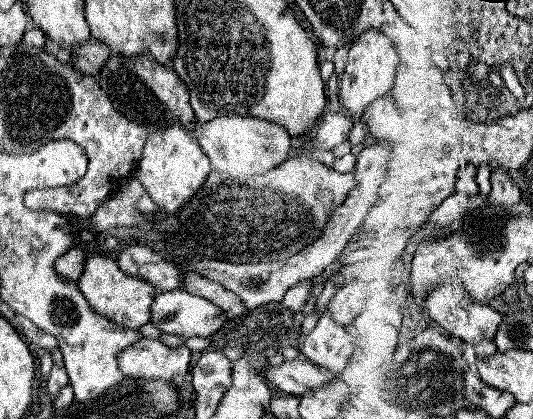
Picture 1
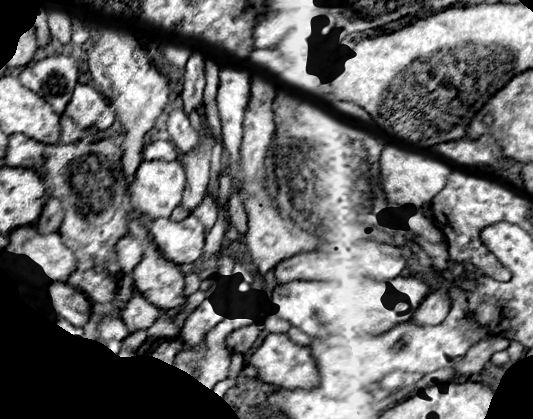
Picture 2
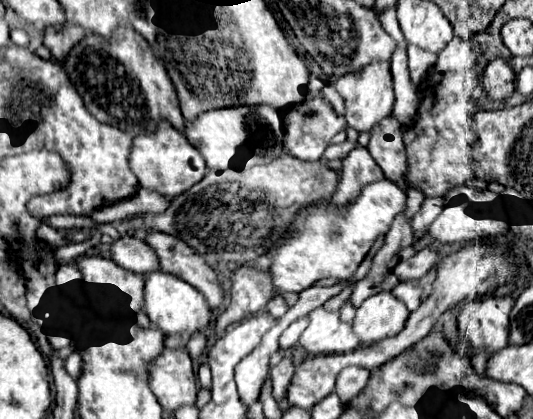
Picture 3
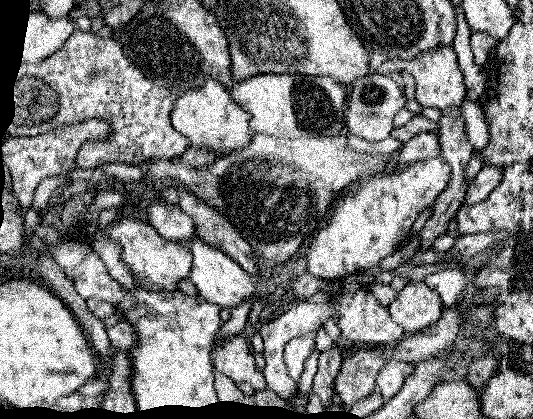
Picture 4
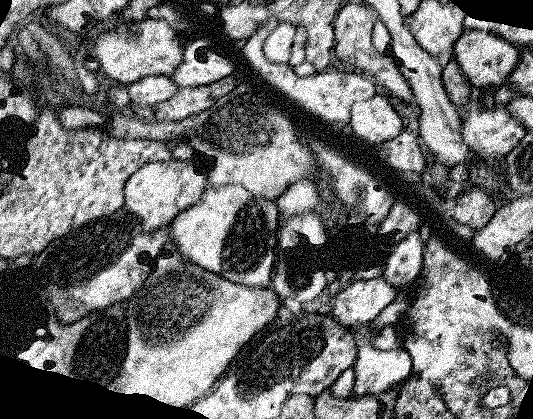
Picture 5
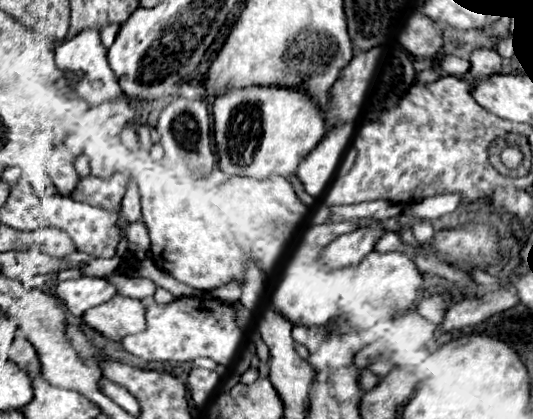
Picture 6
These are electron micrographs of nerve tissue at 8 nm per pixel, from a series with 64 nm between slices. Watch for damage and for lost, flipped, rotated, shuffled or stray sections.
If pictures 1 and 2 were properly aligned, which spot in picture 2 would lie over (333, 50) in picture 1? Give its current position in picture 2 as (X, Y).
(351, 28)

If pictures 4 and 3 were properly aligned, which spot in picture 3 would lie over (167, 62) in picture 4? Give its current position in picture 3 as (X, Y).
(107, 94)

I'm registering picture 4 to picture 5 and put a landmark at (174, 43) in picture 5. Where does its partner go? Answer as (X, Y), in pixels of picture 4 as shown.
(173, 276)

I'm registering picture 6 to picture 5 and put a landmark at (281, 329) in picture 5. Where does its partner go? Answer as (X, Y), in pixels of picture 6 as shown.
(189, 62)

